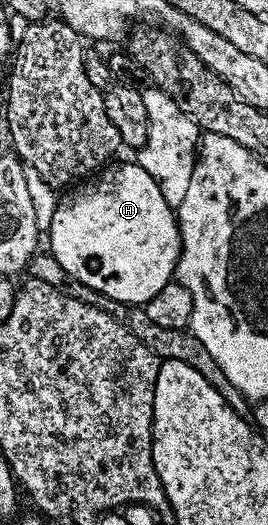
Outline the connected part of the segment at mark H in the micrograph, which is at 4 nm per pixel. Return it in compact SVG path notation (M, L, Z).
M135 161L121 163L118 167L109 165L92 181L85 181L77 191L77 196L68 203L63 197L57 199L57 207L47 228L49 246L47 251L63 266L67 273L84 285L117 302L128 305L143 305L163 289L174 278L177 258L181 255L181 231L177 228L174 208L163 201L155 177L147 173Z

